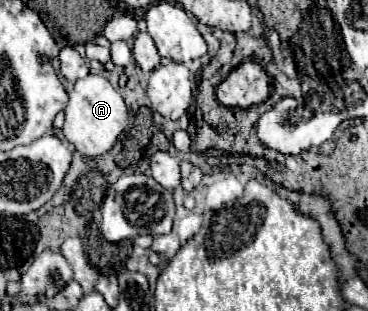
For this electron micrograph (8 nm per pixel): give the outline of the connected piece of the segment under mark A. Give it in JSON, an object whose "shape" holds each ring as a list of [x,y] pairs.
{"shape":[[[89,74],[87,78],[77,80],[73,92],[69,94],[69,102],[65,106],[63,136],[85,158],[99,158],[113,148],[117,136],[125,130],[127,112],[129,110],[123,96],[111,86],[111,82],[101,74]]]}

